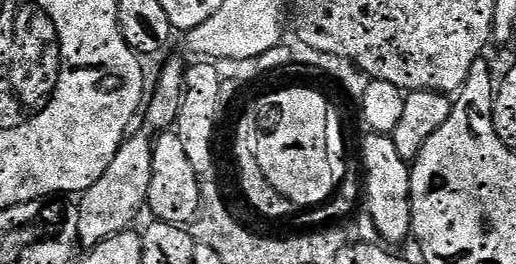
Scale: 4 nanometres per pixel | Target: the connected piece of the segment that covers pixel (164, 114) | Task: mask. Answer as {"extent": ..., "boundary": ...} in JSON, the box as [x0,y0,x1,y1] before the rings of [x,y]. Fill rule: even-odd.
{"extent":[79,58,187,248],"boundary":[[[173,58],[161,70],[157,78],[157,87],[152,87],[147,105],[143,110],[145,123],[141,131],[130,133],[117,149],[117,155],[111,160],[107,172],[79,198],[79,236],[82,247],[92,248],[113,234],[130,229],[133,217],[146,205],[149,197],[149,185],[152,182],[153,150],[155,138],[168,131],[174,125],[181,111],[181,102],[185,98],[185,80],[187,66]]]}

